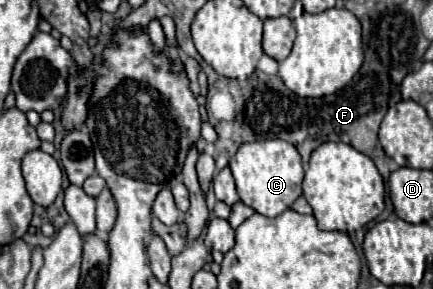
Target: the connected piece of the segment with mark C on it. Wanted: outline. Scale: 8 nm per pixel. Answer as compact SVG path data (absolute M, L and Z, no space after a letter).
M283 139L243 143L237 149L237 153L231 157L229 167L233 171L241 201L265 217L277 217L279 213L289 209L291 203L303 193L301 191L303 165L299 151Z

